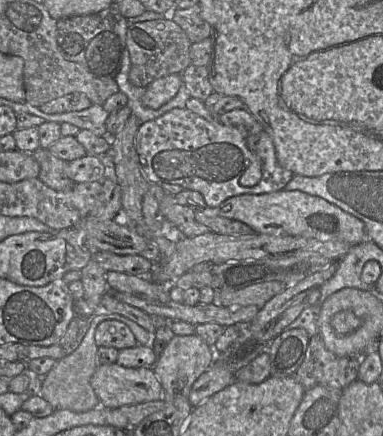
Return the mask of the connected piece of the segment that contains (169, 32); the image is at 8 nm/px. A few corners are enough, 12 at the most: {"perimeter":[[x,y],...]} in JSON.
{"perimeter":[[173,20],[130,24],[129,82],[181,74],[191,44]]}

